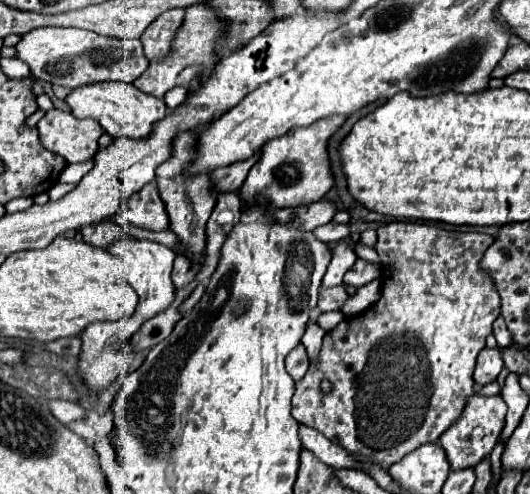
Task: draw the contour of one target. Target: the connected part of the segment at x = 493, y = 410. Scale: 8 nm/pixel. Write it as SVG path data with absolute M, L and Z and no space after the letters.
M478 392L468 396L460 418L440 436L440 446L446 450L452 470L474 468L482 458L486 458L498 442L504 418L506 418L506 404L500 396L482 396Z

